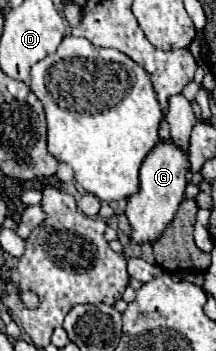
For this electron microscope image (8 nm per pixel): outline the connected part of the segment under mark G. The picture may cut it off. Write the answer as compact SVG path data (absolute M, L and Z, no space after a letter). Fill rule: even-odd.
M161 140L155 144L155 148L147 154L147 158L141 164L141 188L135 196L127 200L127 218L133 228L133 242L153 242L159 238L159 234L165 230L165 226L173 220L187 186L187 172L189 172L189 152L181 150L173 140Z

